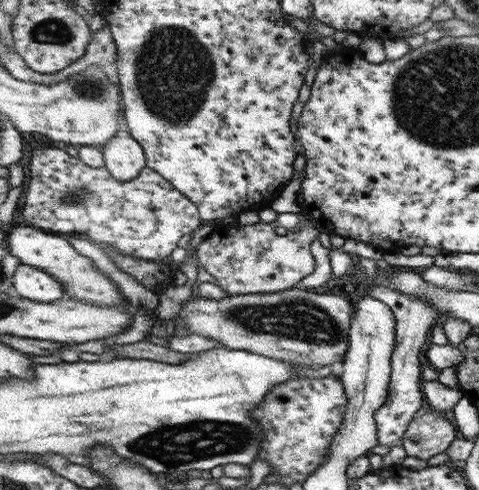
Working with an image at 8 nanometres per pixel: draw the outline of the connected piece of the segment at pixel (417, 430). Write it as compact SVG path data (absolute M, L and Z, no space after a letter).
M430 409L412 419L403 436L407 456L425 461L445 452L456 440L456 428L443 412Z

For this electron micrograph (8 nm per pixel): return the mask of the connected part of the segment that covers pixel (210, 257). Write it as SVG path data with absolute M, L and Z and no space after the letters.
M306 221L300 230L283 235L275 233L270 223L216 227L196 249L200 266L214 276L214 284L233 295L276 293L291 289L315 271L312 241L323 238L314 221Z

